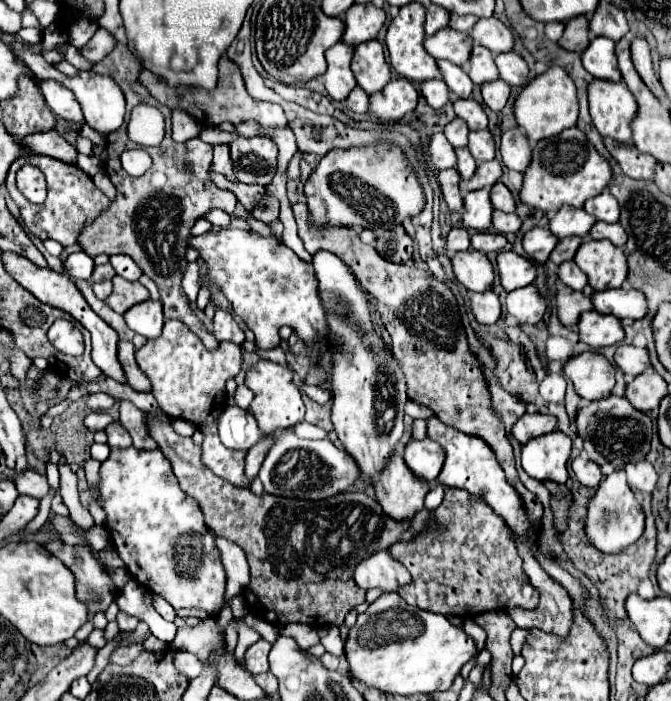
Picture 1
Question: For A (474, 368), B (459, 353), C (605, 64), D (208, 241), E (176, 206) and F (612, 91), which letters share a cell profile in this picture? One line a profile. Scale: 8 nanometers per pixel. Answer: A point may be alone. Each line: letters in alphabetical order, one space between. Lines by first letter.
A B
C
D
E
F

